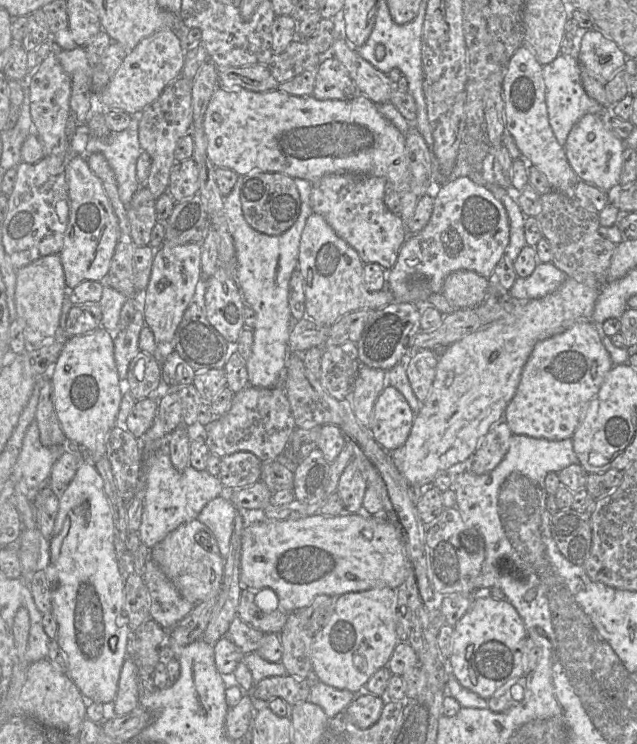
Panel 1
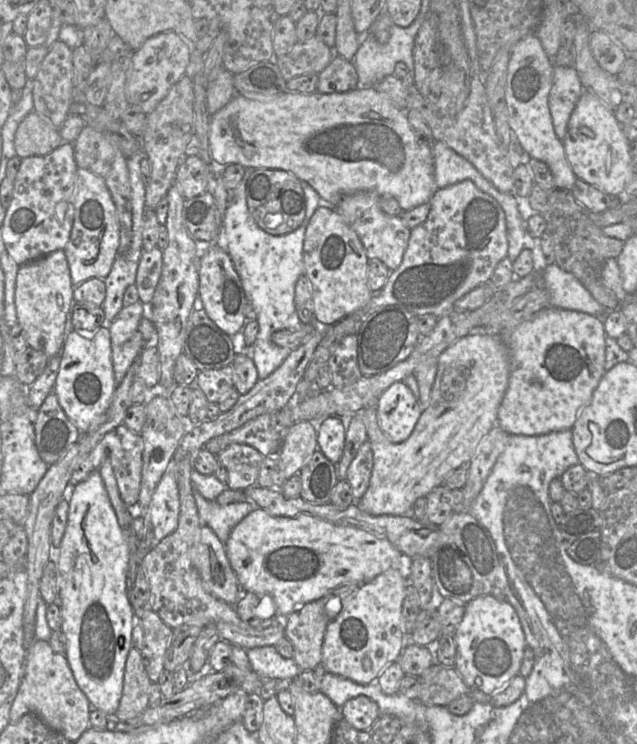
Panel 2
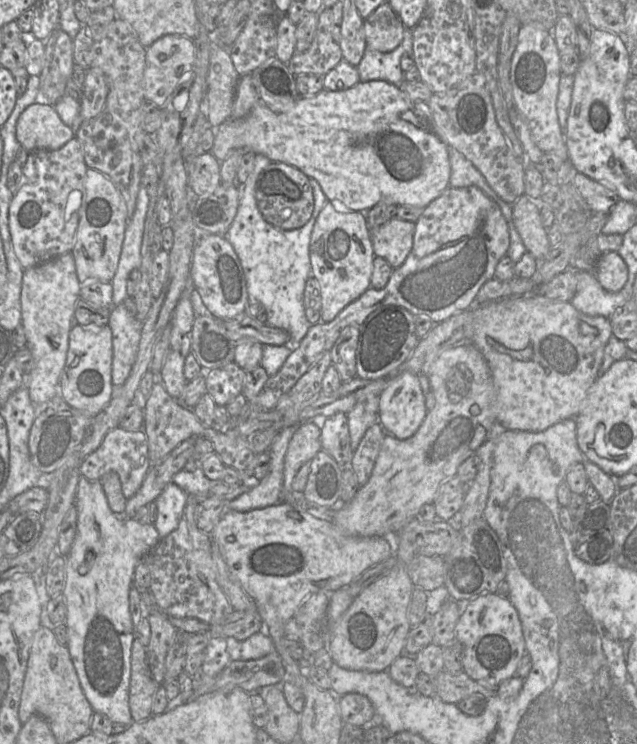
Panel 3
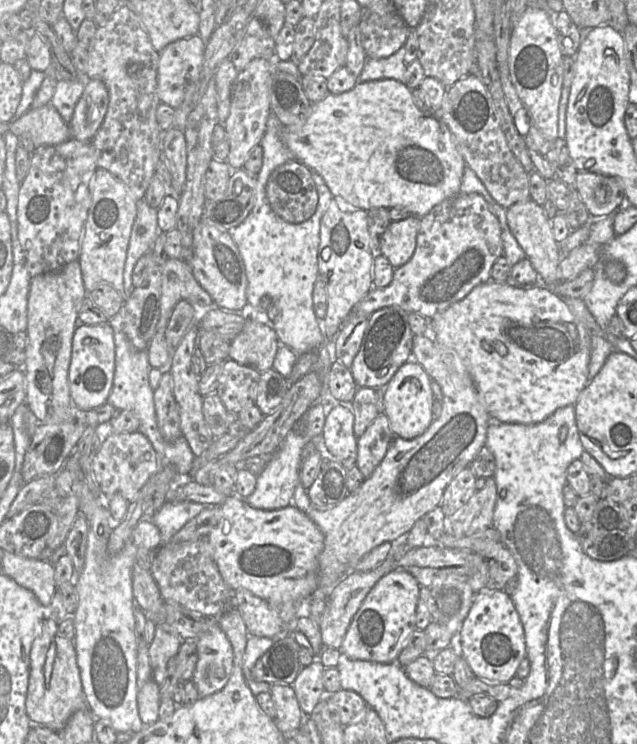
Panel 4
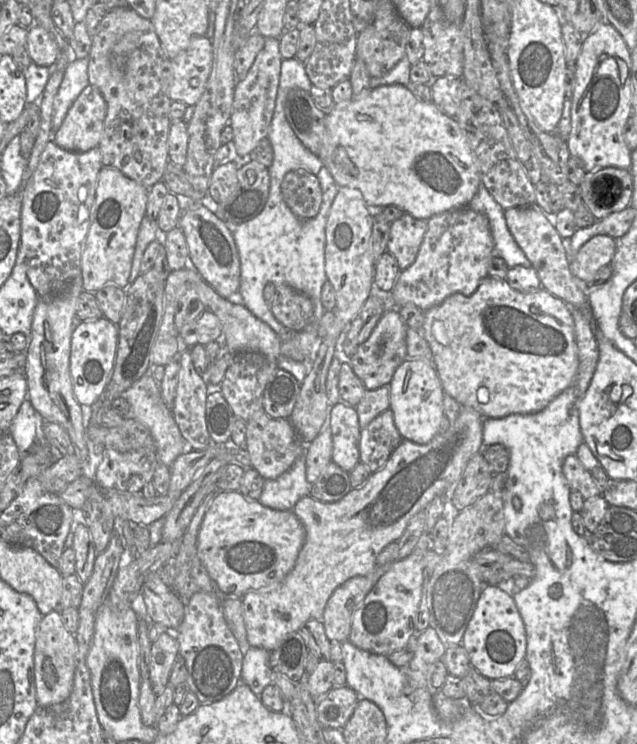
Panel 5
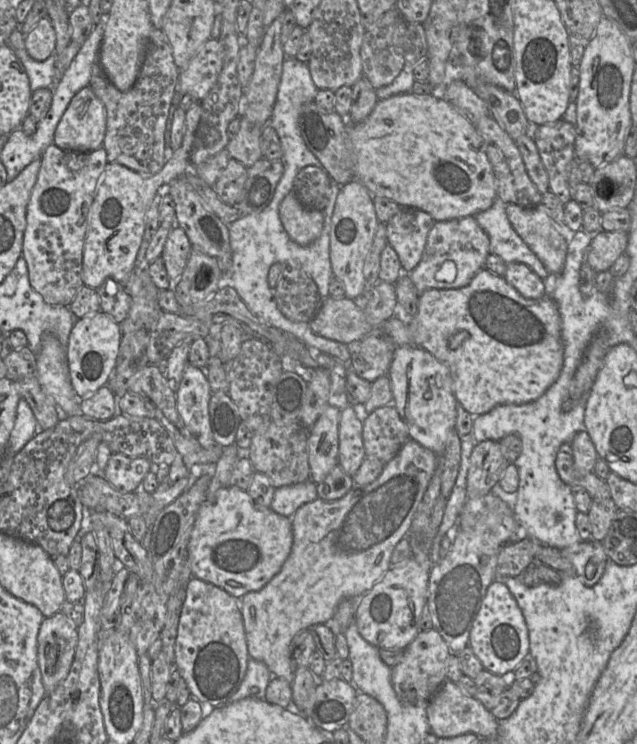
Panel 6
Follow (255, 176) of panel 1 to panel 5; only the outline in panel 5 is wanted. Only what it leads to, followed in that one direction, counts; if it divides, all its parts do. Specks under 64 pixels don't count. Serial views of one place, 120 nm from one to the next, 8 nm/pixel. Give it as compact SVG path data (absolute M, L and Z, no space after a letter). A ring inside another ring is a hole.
M304 168L289 171L281 183L281 194L291 212L299 219L314 218L321 206L319 180Z

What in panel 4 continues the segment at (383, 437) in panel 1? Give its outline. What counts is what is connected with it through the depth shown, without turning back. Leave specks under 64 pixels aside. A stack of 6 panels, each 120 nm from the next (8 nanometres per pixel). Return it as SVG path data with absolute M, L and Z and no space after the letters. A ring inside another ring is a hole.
M409 360L402 365L387 386L383 389L384 414L395 437L412 440L422 435L433 422L434 402L431 378L415 361Z

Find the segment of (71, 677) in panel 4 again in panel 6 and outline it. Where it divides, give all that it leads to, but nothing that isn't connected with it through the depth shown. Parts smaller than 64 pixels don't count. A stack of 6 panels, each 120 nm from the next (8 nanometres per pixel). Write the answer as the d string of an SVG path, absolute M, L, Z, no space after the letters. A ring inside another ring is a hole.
M60 610L41 623L37 637L38 664L46 692L68 675L78 643L78 627Z

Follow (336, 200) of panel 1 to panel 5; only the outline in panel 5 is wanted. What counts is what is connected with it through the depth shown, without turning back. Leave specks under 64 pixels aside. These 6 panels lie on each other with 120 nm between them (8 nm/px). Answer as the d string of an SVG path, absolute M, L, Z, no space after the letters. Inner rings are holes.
M408 213L390 223L386 251L395 258L400 271L414 263L426 230L426 220L416 219Z

